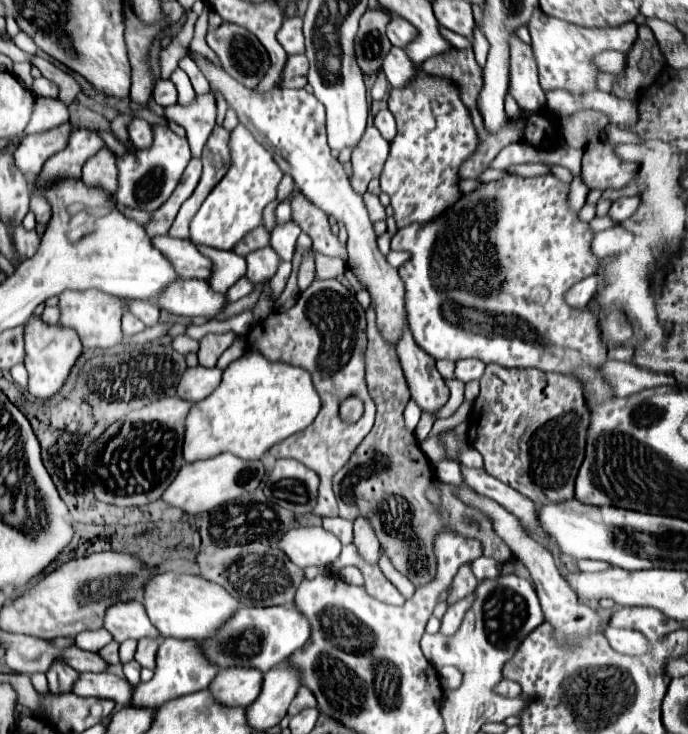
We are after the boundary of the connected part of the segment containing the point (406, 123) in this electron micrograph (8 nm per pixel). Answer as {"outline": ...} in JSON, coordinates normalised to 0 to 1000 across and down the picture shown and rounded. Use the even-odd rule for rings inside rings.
{"outline":[[[615,98],[597,117],[589,117],[586,123],[568,123],[565,128],[565,150],[577,163],[577,185],[568,193],[568,207],[560,221],[557,237],[554,237],[554,259],[565,264],[568,281],[574,286],[577,308],[586,311],[597,302],[624,302],[632,294],[638,294],[650,281],[656,281],[667,267],[664,256],[664,232],[667,223],[682,215],[693,202],[693,183],[685,166],[682,153],[676,150],[673,139],[667,136],[667,125],[656,112],[638,112],[638,106],[618,104]]]}

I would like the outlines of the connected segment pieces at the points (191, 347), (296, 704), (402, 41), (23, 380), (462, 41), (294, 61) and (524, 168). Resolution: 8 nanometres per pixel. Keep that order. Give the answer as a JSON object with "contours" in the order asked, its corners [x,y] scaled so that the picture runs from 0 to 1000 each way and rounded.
{"contours":[[[[254,458],[249,471],[251,471],[257,480],[263,480],[263,482],[289,480],[289,463],[281,463],[281,460],[275,460],[275,458]]],[[[443,935],[432,943],[432,948],[429,948],[429,954],[423,956],[423,962],[420,962],[420,975],[429,975],[429,973],[435,973],[435,965],[440,965],[440,962],[446,962],[446,965],[452,965],[452,962],[461,962],[461,954],[458,954],[458,948],[452,946],[452,940],[446,940]]],[[[571,25],[565,33],[563,33],[563,52],[568,54],[571,63],[580,63],[580,65],[589,65],[600,52],[603,52],[606,41],[586,25]]],[[[22,499],[22,501],[16,501],[16,512],[19,512],[19,520],[22,520],[31,531],[39,531],[39,520],[42,520],[42,515],[39,515],[39,504],[36,504],[36,499]]],[[[641,38],[641,44],[644,44],[644,49],[650,49],[650,54],[653,54],[661,65],[667,65],[667,68],[688,63],[688,57],[685,57],[682,52],[676,52],[676,49],[667,49],[667,46],[661,46],[661,44],[656,44],[656,41],[647,41],[647,38]]],[[[429,74],[417,79],[417,90],[411,95],[411,120],[443,120],[446,114],[446,95],[449,84],[443,74]]],[[[751,223],[751,226],[740,226],[734,234],[754,240],[783,240],[783,237],[795,237],[798,229],[792,223]]]]}

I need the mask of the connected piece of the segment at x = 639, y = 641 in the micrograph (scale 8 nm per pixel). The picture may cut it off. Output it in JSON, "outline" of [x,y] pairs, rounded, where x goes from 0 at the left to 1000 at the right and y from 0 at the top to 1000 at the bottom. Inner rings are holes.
{"outline":[[[879,856],[879,869],[885,875],[885,880],[903,891],[935,891],[943,883],[940,869],[935,869],[935,864],[929,864],[926,858],[911,858],[911,856]]]}

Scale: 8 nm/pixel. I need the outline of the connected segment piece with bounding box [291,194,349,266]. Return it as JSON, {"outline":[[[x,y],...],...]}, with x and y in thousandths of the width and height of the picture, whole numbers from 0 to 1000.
{"outline":[[[432,264],[426,270],[423,283],[426,283],[426,300],[438,308],[438,313],[443,319],[452,322],[455,338],[475,346],[475,349],[490,349],[507,362],[504,332],[496,330],[493,322],[487,322],[481,316],[481,305],[475,302],[469,286],[455,281],[446,270],[440,270],[440,264]]]}

